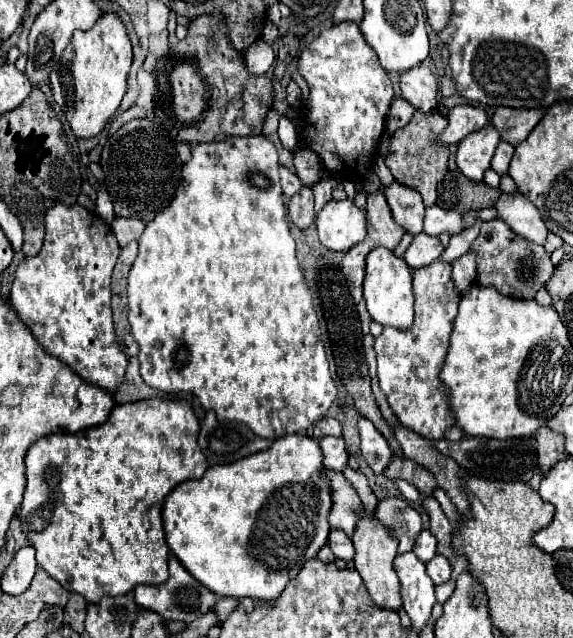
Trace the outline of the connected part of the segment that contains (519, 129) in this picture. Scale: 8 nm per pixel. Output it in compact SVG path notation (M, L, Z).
M496 107L492 115L492 125L500 131L502 141L510 145L518 145L528 137L528 133L538 125L544 117L546 109L510 109Z

